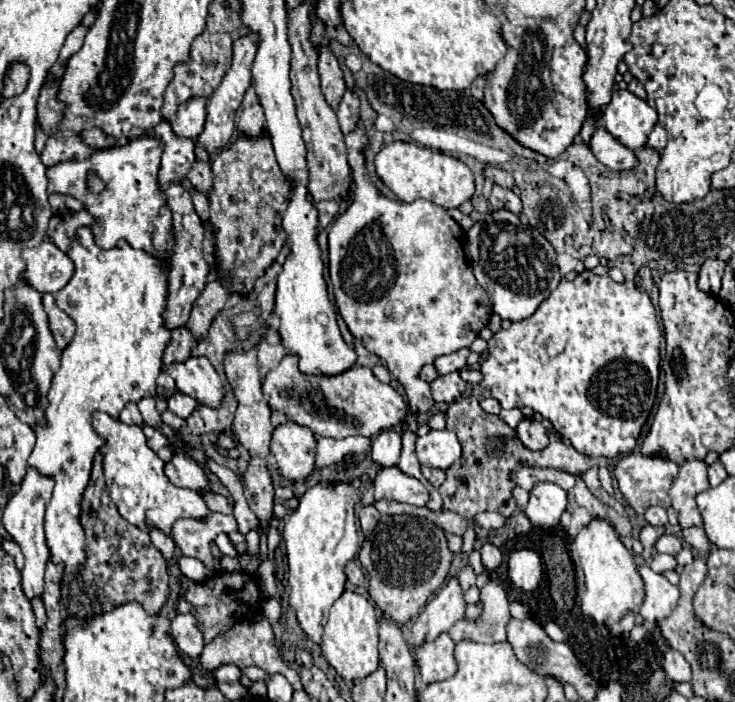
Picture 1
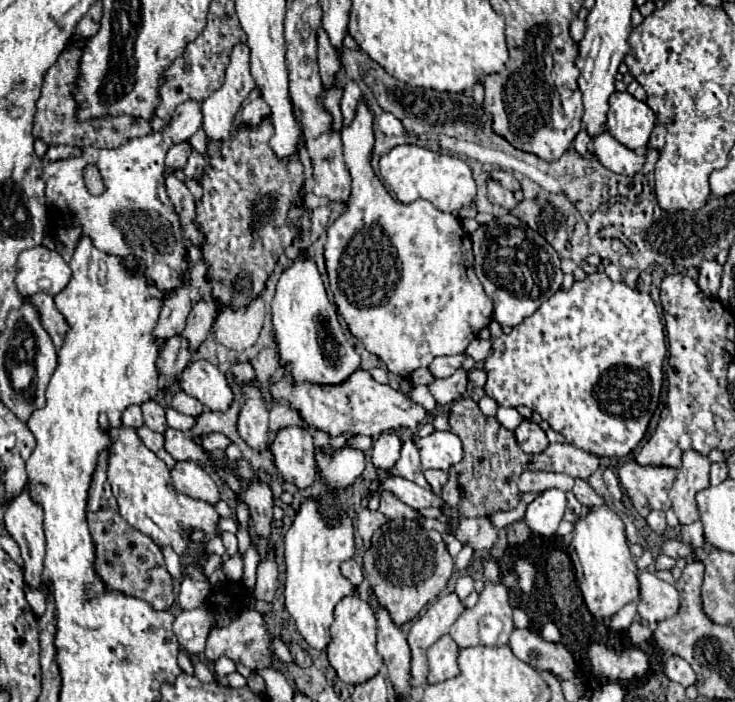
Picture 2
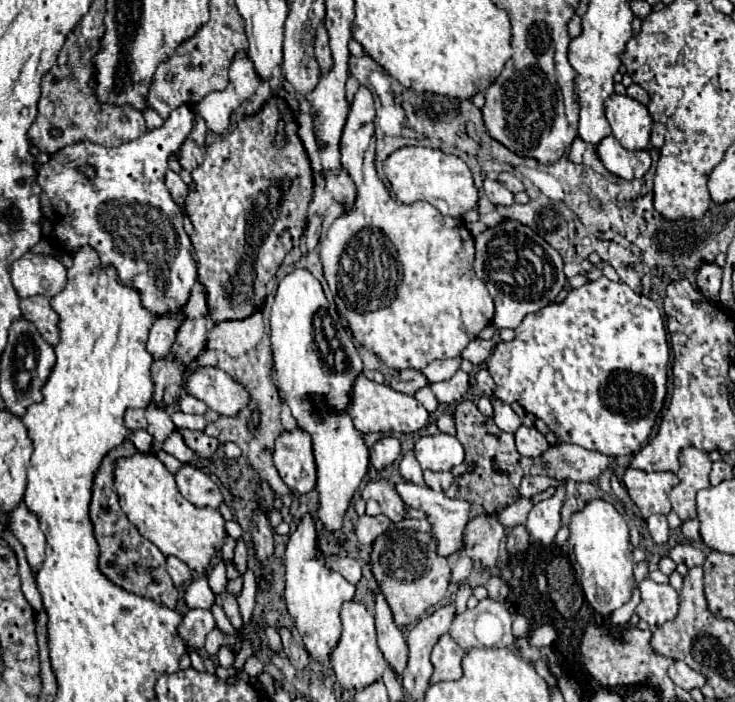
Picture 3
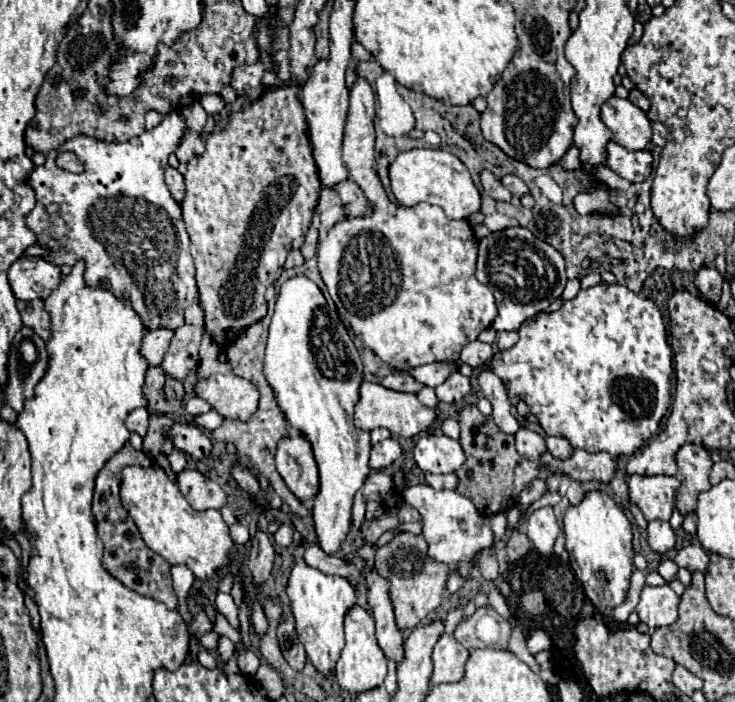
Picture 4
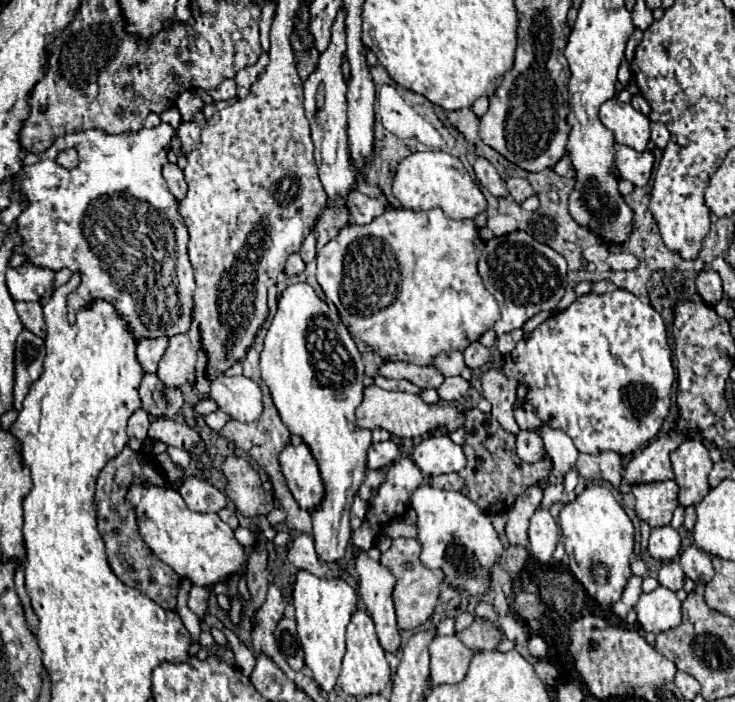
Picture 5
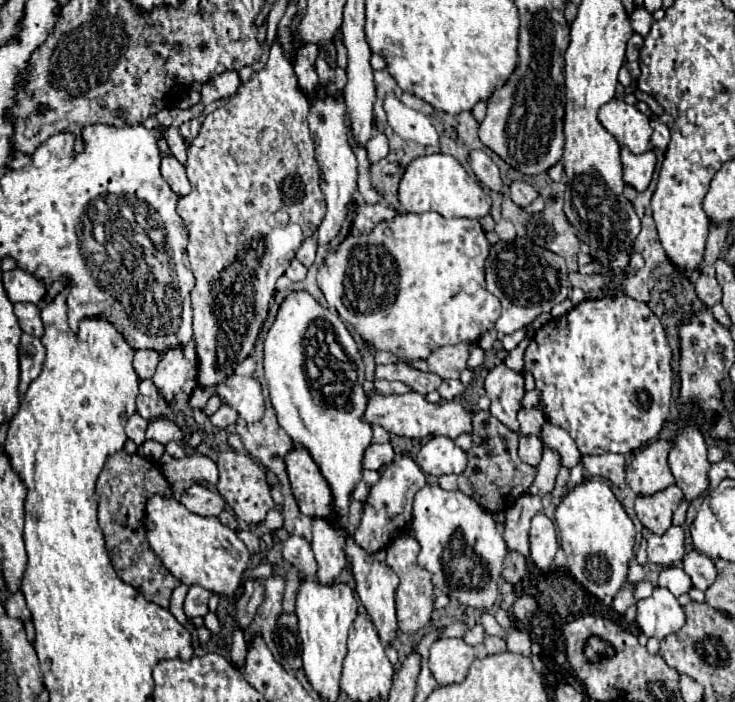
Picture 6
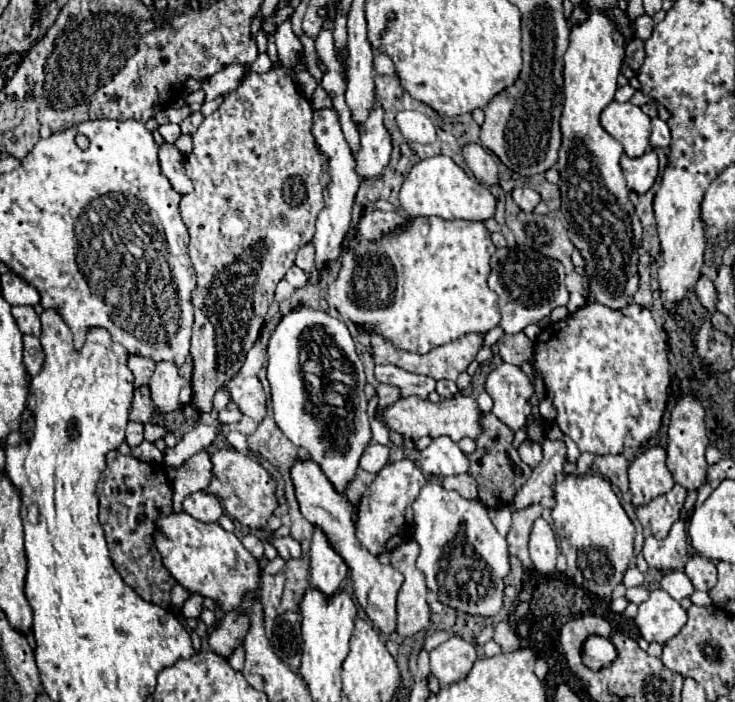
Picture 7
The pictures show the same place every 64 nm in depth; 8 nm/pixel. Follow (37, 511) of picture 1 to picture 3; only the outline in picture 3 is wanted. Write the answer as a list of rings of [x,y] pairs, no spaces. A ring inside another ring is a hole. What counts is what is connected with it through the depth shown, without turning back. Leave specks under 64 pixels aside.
[[[20,502],[8,514],[8,526],[12,534],[18,538],[18,542],[24,546],[26,560],[34,574],[34,568],[42,566],[42,556],[44,556],[44,546],[46,546],[46,538],[42,536],[42,530],[38,528],[38,516],[34,516],[34,512],[26,512],[26,504]]]

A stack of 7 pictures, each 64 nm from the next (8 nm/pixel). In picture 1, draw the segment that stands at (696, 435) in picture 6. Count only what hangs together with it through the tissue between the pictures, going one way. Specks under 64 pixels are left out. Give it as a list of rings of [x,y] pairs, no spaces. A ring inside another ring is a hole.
[[[690,460],[680,466],[680,474],[672,484],[670,498],[672,506],[678,512],[678,522],[682,528],[702,526],[698,506],[694,502],[696,494],[708,488],[708,466],[702,460]]]

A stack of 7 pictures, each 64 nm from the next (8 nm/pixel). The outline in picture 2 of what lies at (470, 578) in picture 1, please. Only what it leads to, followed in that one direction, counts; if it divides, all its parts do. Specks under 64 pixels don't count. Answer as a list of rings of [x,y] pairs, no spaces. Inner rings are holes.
[[[464,574],[464,576],[460,576],[460,578],[456,580],[456,594],[460,596],[460,600],[464,600],[472,590],[474,590],[474,580],[472,580],[472,576]]]

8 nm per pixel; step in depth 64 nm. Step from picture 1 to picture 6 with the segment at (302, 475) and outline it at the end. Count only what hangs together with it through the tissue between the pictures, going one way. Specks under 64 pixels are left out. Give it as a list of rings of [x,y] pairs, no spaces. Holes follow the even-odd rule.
[[[296,446],[286,454],[284,462],[292,494],[300,506],[300,512],[310,518],[332,518],[330,486],[318,472],[318,464],[314,464],[310,452],[306,452],[306,448],[302,446]]]

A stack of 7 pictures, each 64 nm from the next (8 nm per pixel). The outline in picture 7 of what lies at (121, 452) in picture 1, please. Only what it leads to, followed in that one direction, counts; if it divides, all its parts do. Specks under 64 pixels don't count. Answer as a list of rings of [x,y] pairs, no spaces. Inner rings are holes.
[[[186,512],[160,514],[154,530],[154,546],[162,562],[188,592],[200,592],[216,600],[226,612],[240,606],[248,590],[260,590],[258,560],[242,546],[234,532],[226,532],[218,522],[200,522]]]

